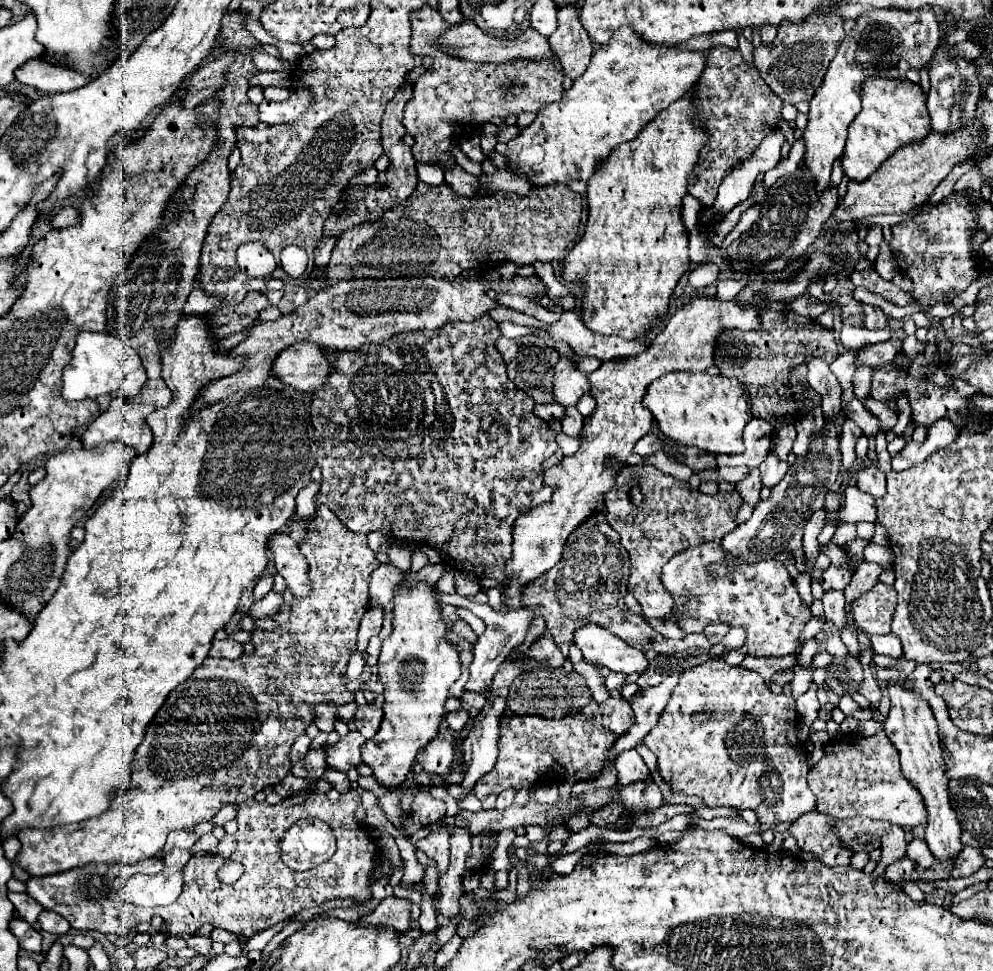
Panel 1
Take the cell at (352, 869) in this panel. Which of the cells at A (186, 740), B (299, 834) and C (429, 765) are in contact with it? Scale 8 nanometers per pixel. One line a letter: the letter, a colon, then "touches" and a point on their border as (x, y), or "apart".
A: touches (245, 799)
B: touches (318, 864)
C: apart

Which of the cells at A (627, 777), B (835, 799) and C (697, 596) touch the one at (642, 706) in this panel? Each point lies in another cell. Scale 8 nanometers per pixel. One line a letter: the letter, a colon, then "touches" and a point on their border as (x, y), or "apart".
A: touches (623, 751)
B: apart
C: apart

